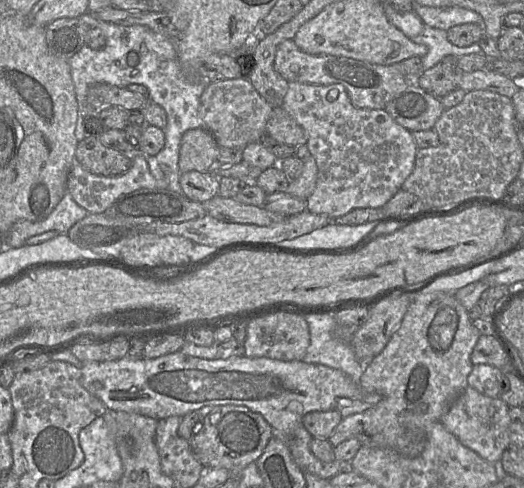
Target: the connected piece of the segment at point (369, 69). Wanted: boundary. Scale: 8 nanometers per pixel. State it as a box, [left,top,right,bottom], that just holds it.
[274,39,414,109]

